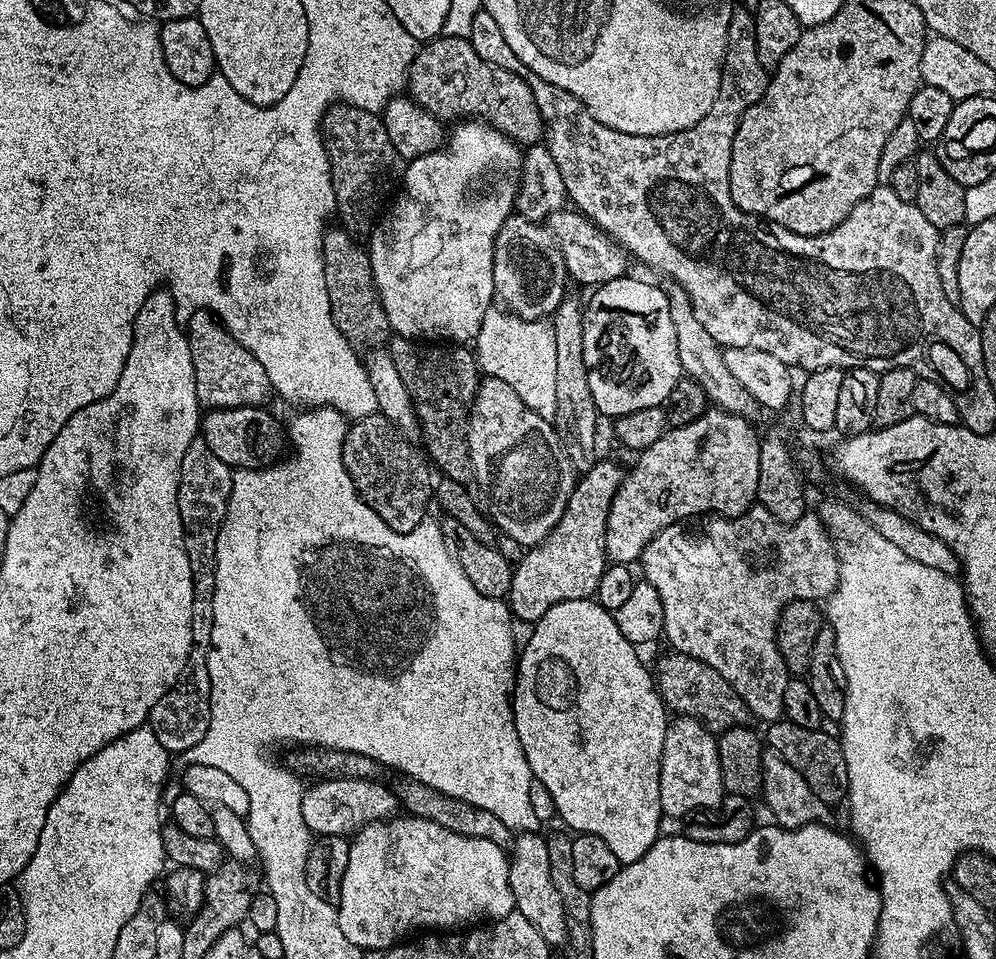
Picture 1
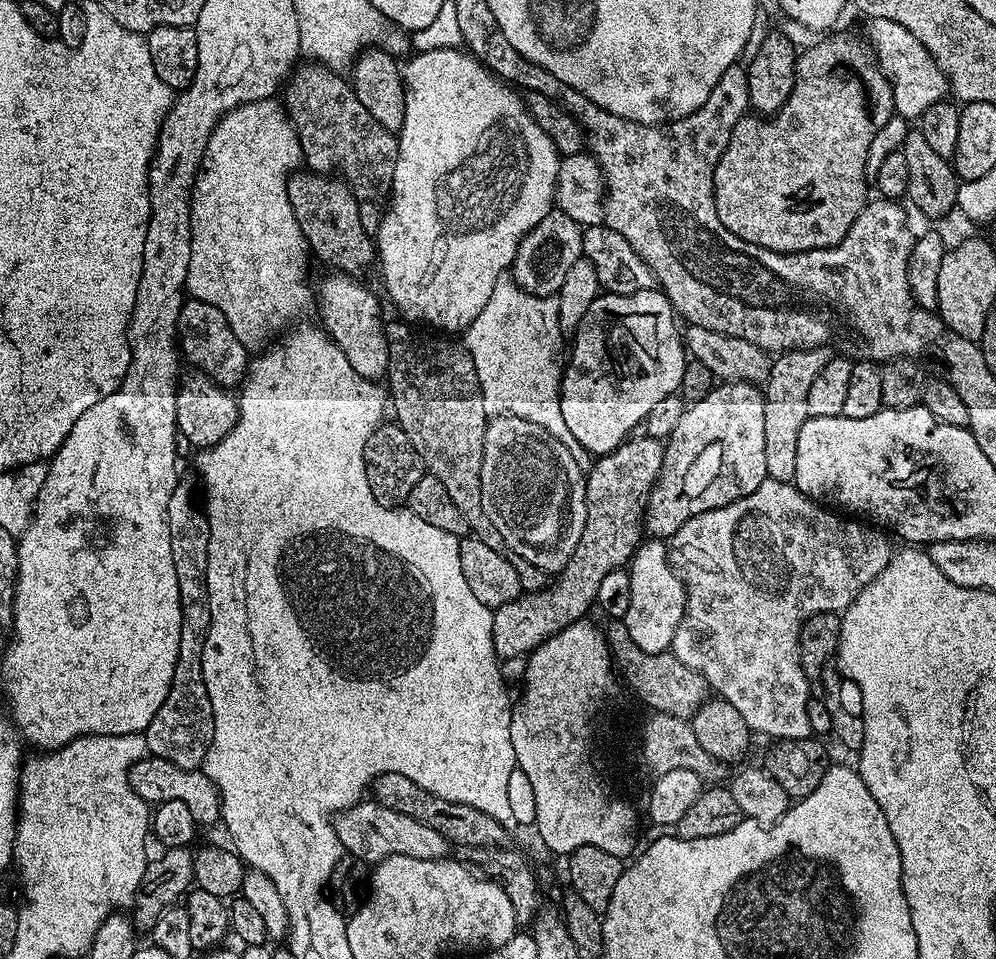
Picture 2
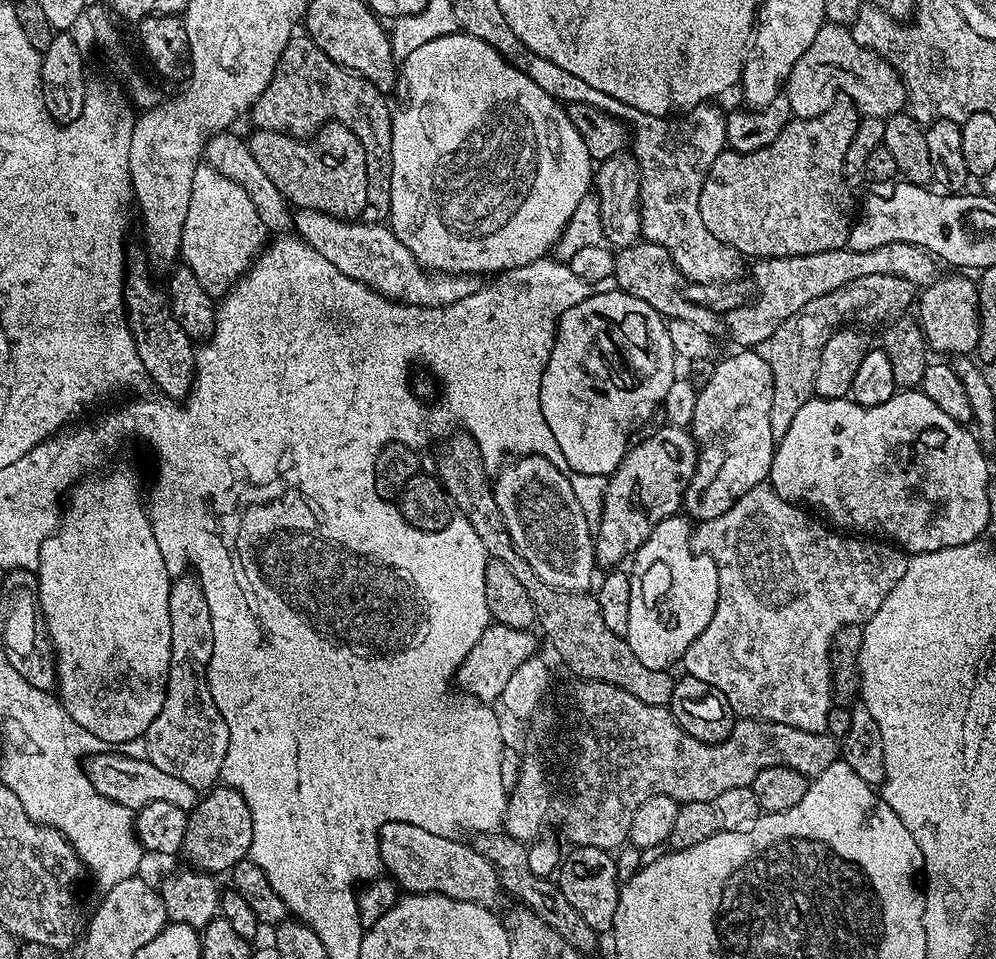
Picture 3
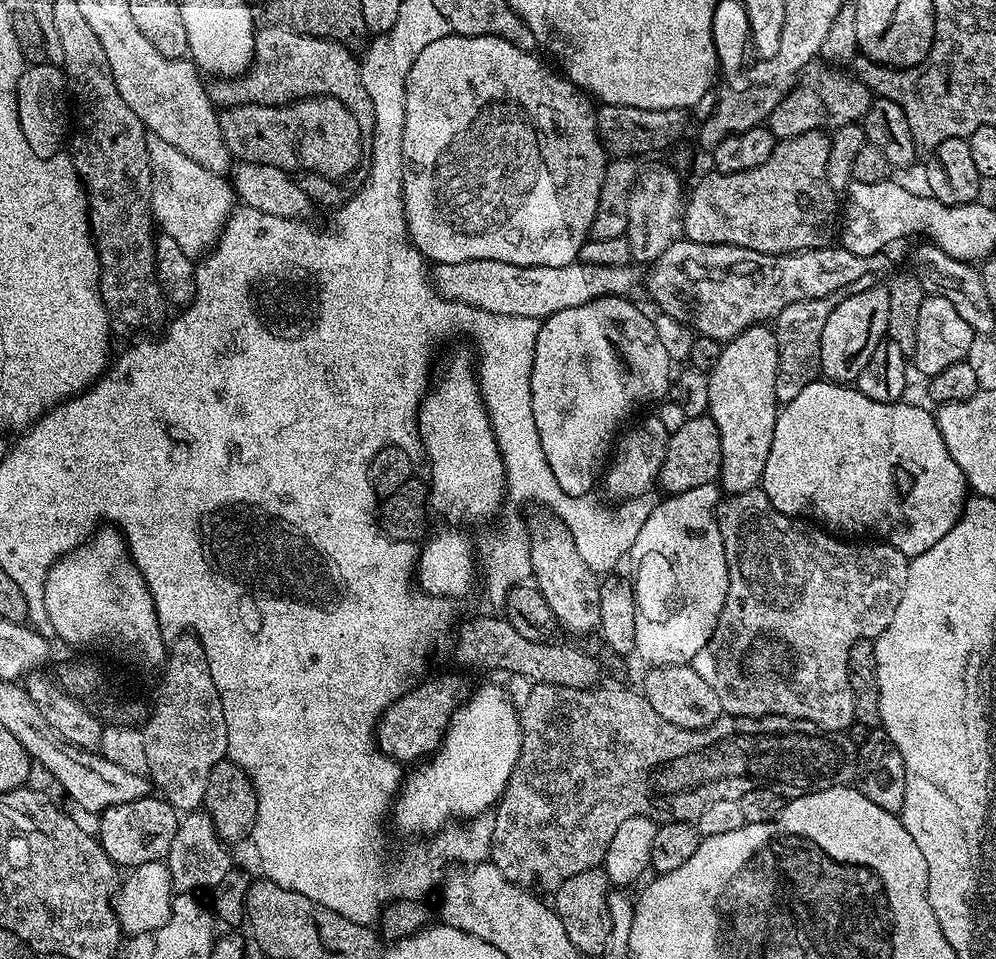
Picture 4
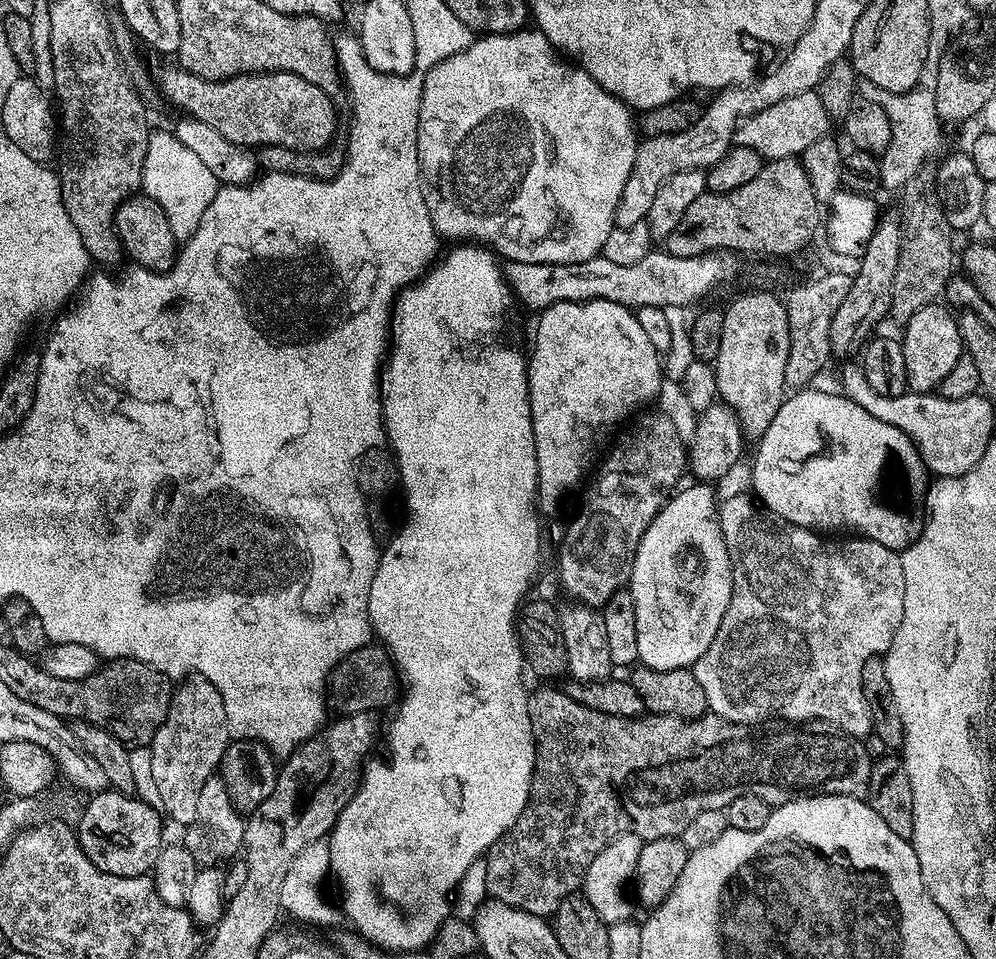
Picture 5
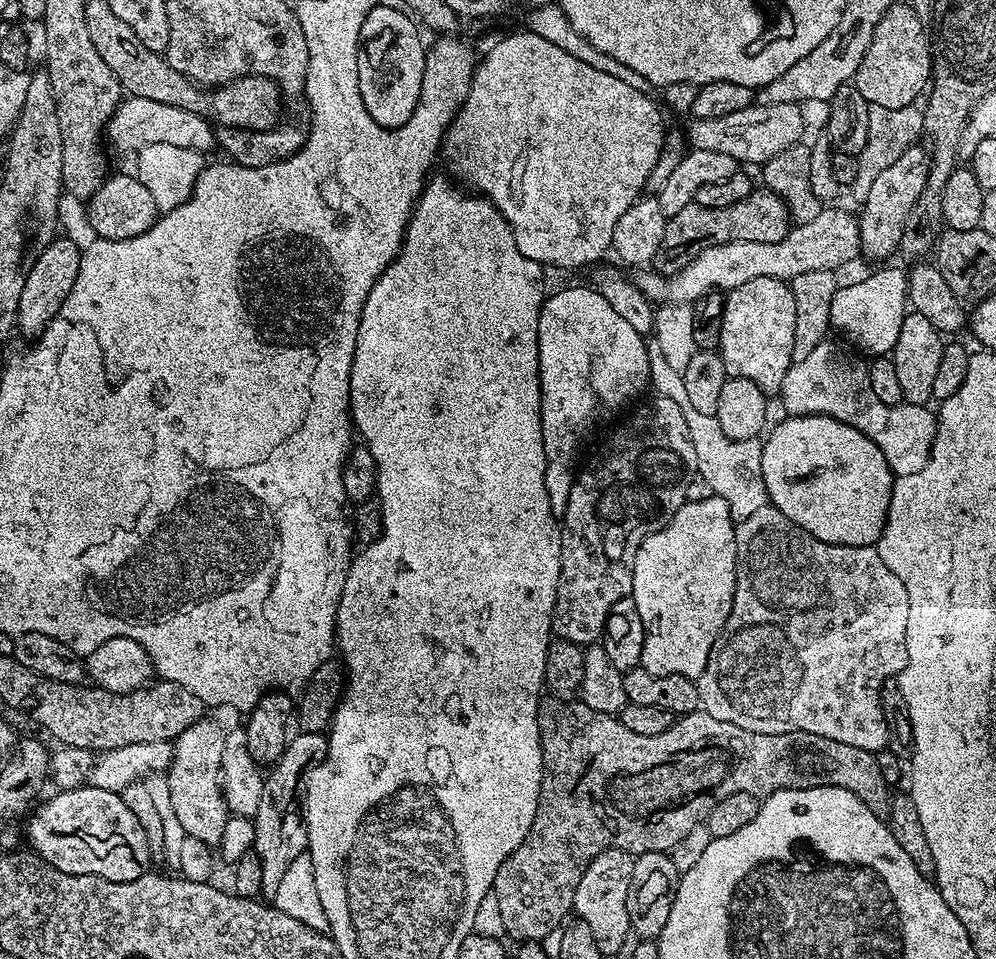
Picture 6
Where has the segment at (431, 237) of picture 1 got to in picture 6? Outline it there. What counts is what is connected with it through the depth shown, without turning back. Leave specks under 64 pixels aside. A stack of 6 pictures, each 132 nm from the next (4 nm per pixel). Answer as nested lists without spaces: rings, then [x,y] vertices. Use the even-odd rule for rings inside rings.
[[[527,30],[512,32],[509,36],[504,34],[494,46],[494,50],[482,56],[476,71],[472,73],[468,96],[444,133],[442,160],[444,156],[445,166],[453,172],[451,175],[457,181],[465,180],[460,182],[483,194],[500,211],[512,228],[518,250],[522,250],[526,258],[542,266],[548,267],[549,264],[552,268],[584,268],[587,264],[602,259],[604,251],[607,253],[611,249],[614,226],[618,226],[618,218],[622,218],[622,214],[626,214],[626,210],[630,210],[630,206],[641,199],[650,174],[664,149],[666,131],[664,132],[664,120],[660,117],[661,105],[656,105],[648,95],[645,90],[634,90],[630,82],[622,82],[622,78],[606,74],[606,70],[594,70],[594,66],[586,66],[586,62],[574,58],[574,54],[566,54],[566,50],[554,46],[554,42],[546,42],[546,38],[538,38],[538,34]]]

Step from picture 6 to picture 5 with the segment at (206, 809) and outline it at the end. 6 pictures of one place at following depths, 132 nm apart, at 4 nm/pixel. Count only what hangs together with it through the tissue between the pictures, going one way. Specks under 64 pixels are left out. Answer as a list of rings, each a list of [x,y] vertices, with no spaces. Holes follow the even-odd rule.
[[[191,679],[173,691],[166,722],[158,726],[150,745],[150,762],[158,794],[162,797],[163,815],[181,826],[196,821],[198,794],[202,794],[202,786],[206,786],[208,779],[219,769],[220,760],[230,743],[226,706],[222,706],[218,690],[209,680]]]

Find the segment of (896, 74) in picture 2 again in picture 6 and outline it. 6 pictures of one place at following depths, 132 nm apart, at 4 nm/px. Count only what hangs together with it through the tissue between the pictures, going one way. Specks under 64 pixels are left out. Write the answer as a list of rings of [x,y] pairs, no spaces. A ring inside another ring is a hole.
[[[753,103],[746,110],[734,110],[723,118],[693,119],[686,131],[686,140],[692,148],[714,150],[718,154],[730,154],[741,165],[762,166],[770,158],[782,154],[790,146],[801,143],[804,132],[804,116],[795,104]]]

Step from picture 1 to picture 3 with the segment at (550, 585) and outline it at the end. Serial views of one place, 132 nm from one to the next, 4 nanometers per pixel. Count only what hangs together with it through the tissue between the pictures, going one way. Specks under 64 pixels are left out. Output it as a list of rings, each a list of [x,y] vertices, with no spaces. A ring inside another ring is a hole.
[[[663,427],[650,433],[645,440],[637,439],[624,453],[620,465],[607,477],[604,505],[594,528],[597,565],[619,565],[616,563],[624,555],[635,554],[644,545],[658,522],[681,511],[684,490],[696,469],[698,449],[688,428]],[[489,623],[486,630],[482,630],[482,638],[474,642],[470,654],[462,662],[456,672],[455,683],[461,693],[473,696],[475,700],[485,702],[499,701],[506,682],[513,676],[514,670],[525,667],[528,660],[536,652],[535,631],[526,628],[515,628],[505,624]]]

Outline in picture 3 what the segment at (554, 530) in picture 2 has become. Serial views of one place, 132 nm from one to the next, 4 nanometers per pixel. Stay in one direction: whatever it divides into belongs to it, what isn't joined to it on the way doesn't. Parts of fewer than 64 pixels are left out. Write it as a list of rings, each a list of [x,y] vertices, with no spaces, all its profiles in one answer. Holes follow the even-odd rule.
[[[521,455],[511,462],[513,464],[505,463],[495,473],[496,484],[491,485],[491,490],[516,551],[531,566],[534,574],[538,574],[538,578],[542,578],[542,582],[546,582],[551,588],[561,592],[588,592],[593,587],[592,571],[597,571],[598,568],[594,532],[583,513],[583,506],[574,494],[569,473],[561,465],[551,464],[544,456]]]

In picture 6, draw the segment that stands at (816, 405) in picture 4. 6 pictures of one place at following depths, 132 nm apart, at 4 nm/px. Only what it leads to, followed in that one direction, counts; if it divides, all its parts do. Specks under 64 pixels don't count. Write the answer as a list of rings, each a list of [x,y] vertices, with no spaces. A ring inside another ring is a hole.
[[[788,416],[770,432],[762,440],[762,482],[766,482],[768,504],[822,542],[838,546],[875,546],[888,521],[888,503],[894,483],[886,458],[876,443],[854,426],[829,416]]]

